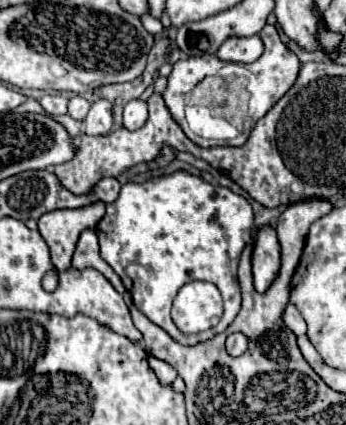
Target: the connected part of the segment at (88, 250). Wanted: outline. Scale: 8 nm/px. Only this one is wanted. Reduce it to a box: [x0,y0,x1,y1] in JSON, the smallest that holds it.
[72,229,126,293]

